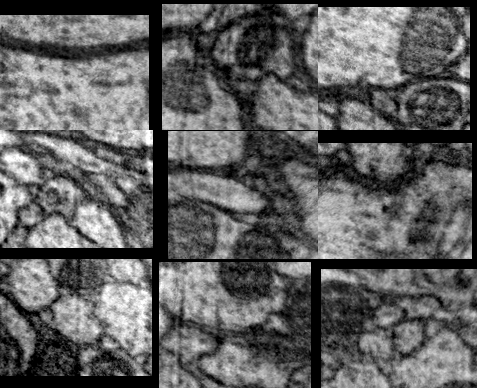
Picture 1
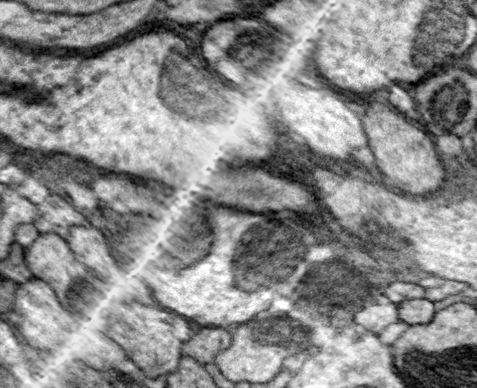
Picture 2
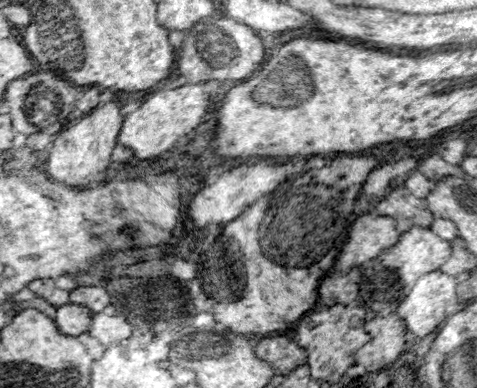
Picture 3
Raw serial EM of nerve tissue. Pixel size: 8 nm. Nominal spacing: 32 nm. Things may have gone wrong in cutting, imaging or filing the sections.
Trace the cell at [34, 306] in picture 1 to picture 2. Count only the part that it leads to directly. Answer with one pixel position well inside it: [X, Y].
[45, 319]

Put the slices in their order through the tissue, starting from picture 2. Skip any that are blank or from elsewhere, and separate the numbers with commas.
2, 3, 1

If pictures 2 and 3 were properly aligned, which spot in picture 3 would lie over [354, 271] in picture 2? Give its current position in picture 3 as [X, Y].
[146, 283]

